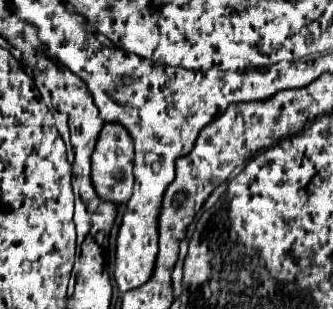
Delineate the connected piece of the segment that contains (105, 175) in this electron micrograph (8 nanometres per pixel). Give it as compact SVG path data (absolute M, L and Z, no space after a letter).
M105 124L101 130L101 136L97 140L93 158L91 158L91 178L93 186L101 200L113 202L113 204L125 204L131 198L133 188L133 140L127 134L127 130L121 124Z

